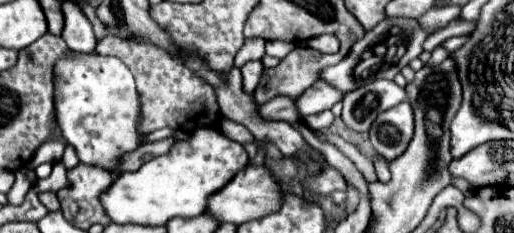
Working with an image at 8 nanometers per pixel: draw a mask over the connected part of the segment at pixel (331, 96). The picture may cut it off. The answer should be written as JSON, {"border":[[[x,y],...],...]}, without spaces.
{"border":[[[317,80],[311,88],[307,88],[297,100],[295,100],[295,106],[297,106],[297,112],[301,118],[305,116],[311,116],[311,114],[317,114],[321,110],[327,110],[331,108],[335,102],[339,102],[343,98],[343,94],[335,88],[331,88],[329,84],[325,84],[323,80]]]}

